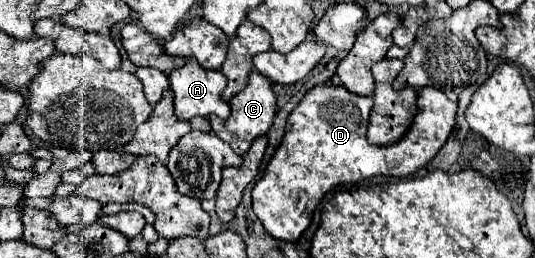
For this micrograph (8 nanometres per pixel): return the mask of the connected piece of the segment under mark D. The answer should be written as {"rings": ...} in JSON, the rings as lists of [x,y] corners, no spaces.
{"rings":[[[330,83],[310,89],[304,95],[304,99],[296,105],[296,109],[288,117],[286,135],[284,135],[280,147],[276,149],[274,157],[270,159],[264,177],[252,189],[254,213],[272,237],[282,239],[282,241],[300,239],[300,235],[308,229],[308,225],[312,221],[312,213],[314,213],[316,205],[322,201],[322,197],[330,189],[334,189],[338,185],[360,183],[360,181],[376,177],[376,175],[408,177],[408,175],[416,173],[440,151],[440,147],[446,143],[446,139],[450,137],[450,131],[454,129],[454,123],[456,123],[454,121],[456,119],[456,103],[450,101],[444,95],[444,91],[440,91],[440,89],[422,87],[418,93],[418,113],[416,113],[410,129],[406,131],[406,135],[394,145],[376,147],[366,141],[366,123],[368,123],[370,107],[372,107],[370,95],[354,95],[354,93],[346,91],[346,87],[330,85]]]}

